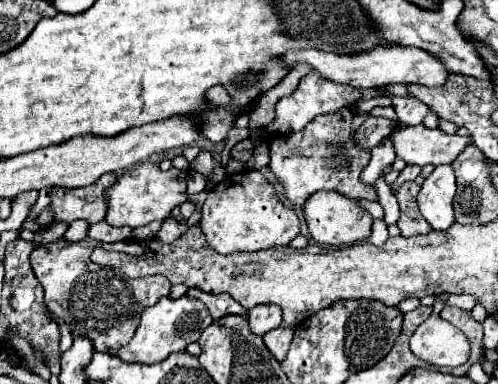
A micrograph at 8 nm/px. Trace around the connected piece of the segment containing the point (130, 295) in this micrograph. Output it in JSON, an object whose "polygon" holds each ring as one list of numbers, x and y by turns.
{"polygon":[[58,239,50,245,36,247,30,255,30,263,36,279,44,287,48,311,68,325,72,337,88,337,96,351,116,355,134,337,142,311,154,305,162,295,170,295,172,283,162,275,130,279,118,269,96,265,90,261,94,245,98,245,94,239,76,243]]}

